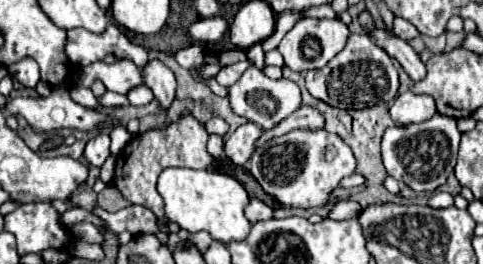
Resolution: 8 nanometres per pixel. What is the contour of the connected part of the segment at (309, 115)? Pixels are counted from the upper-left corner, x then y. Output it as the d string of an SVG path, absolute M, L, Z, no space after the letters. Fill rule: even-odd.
M301 105L299 111L291 113L287 119L283 119L283 123L277 123L275 127L271 127L271 131L263 131L263 135L255 141L255 147L261 147L269 139L285 135L287 131L293 131L293 129L311 129L311 131L315 131L315 129L321 129L321 127L323 127L323 117L319 115L319 111L309 107L309 105Z

